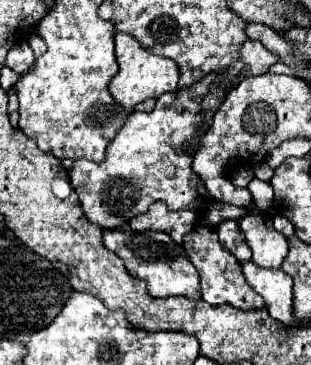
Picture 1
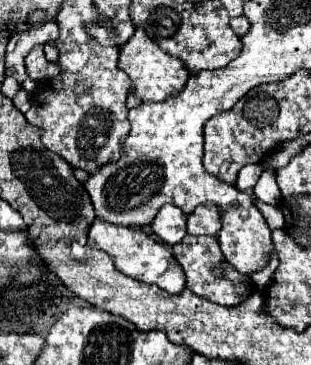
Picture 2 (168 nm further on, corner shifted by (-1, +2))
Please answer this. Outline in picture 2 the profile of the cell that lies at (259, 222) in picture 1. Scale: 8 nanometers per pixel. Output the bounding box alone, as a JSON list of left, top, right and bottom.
[250,253,278,289]

